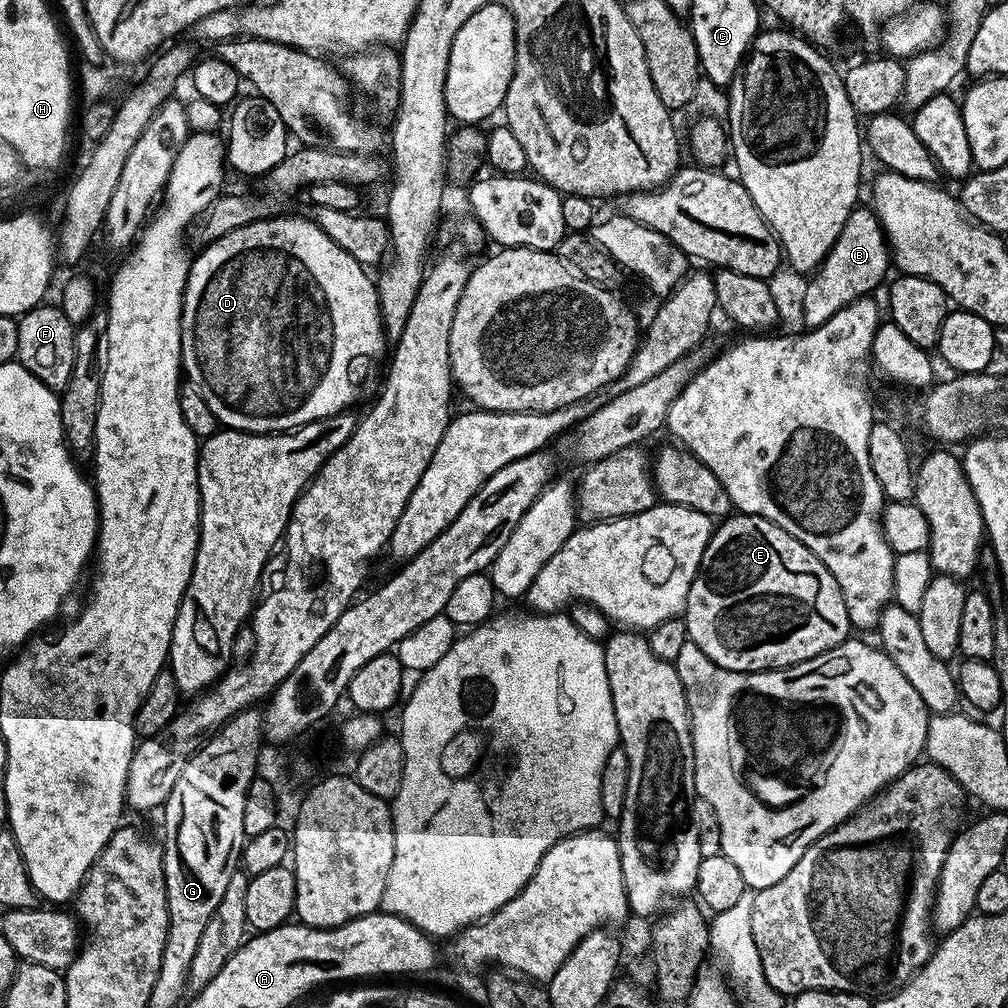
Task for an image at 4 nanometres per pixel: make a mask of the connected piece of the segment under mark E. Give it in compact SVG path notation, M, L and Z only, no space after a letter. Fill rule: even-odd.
M732 514L721 524L702 554L700 571L690 586L682 613L689 641L700 647L706 658L726 670L766 672L806 662L849 639L852 623L842 590L834 574L807 546L761 516Z

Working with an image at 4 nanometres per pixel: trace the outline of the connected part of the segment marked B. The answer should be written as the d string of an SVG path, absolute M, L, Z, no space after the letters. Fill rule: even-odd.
M857 206L846 218L834 246L808 280L802 314L809 329L827 322L838 310L855 300L867 297L884 280L890 268L890 245L875 212L868 206Z

